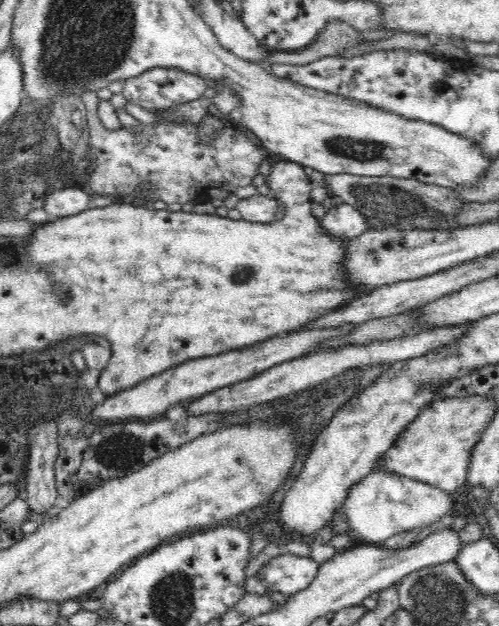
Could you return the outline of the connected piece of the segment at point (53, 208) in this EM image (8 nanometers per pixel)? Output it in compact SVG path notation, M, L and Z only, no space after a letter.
M67 185L61 190L49 193L43 208L49 219L76 215L91 208L91 194L82 187Z

